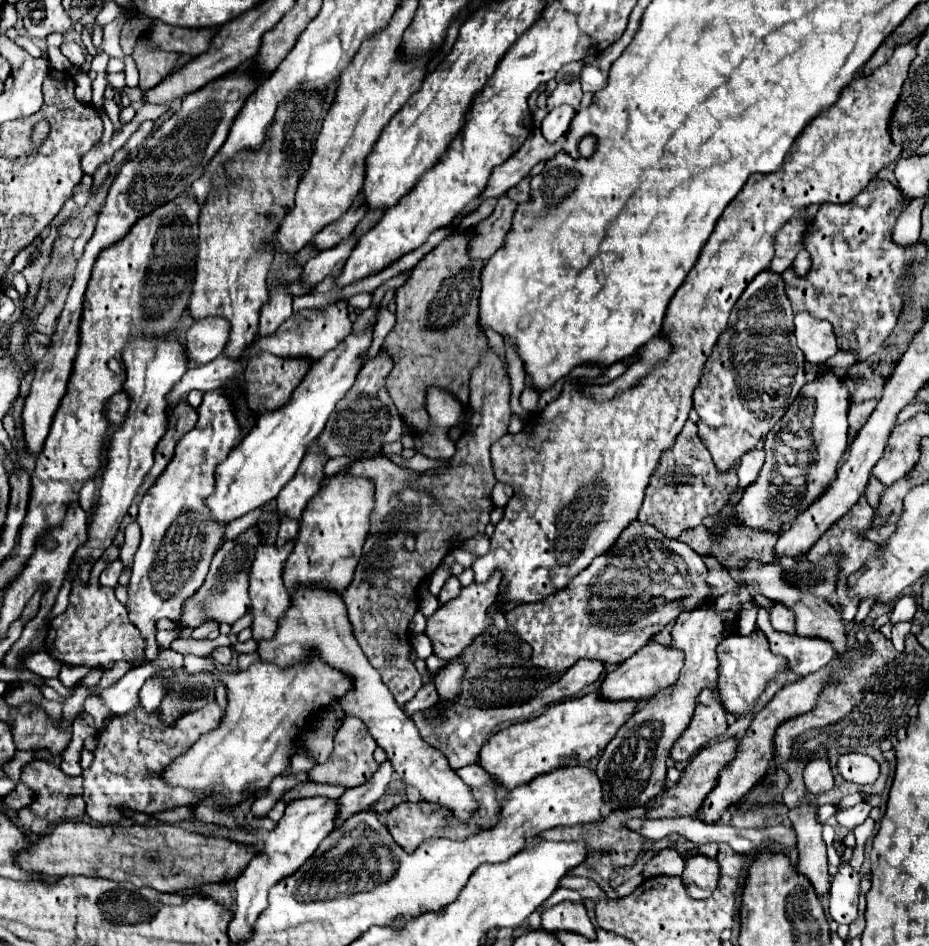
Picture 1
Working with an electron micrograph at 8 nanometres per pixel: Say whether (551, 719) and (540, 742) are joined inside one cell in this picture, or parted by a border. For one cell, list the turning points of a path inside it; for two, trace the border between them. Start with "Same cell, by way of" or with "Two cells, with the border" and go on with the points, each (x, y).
Same cell, by way of (561, 736)

